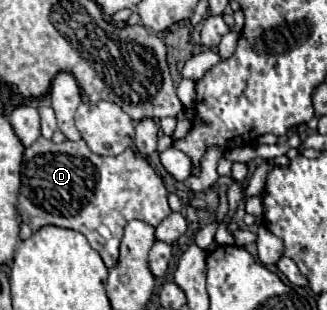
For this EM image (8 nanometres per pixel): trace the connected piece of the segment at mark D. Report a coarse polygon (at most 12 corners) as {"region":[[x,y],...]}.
{"region":[[43,136],[17,210],[33,232],[81,232],[107,268],[127,222],[171,214],[141,154]]}

